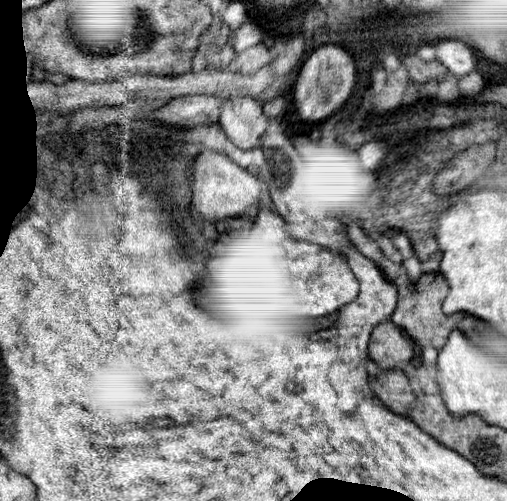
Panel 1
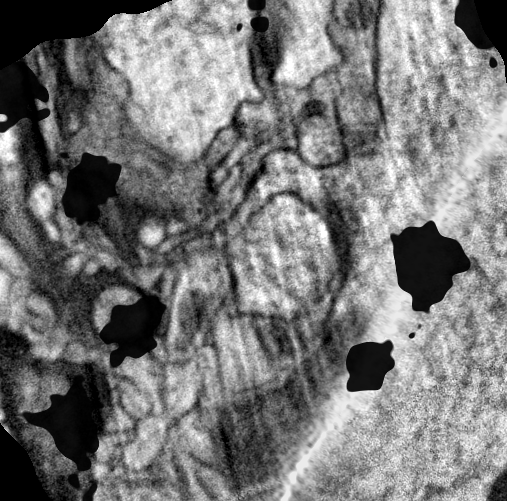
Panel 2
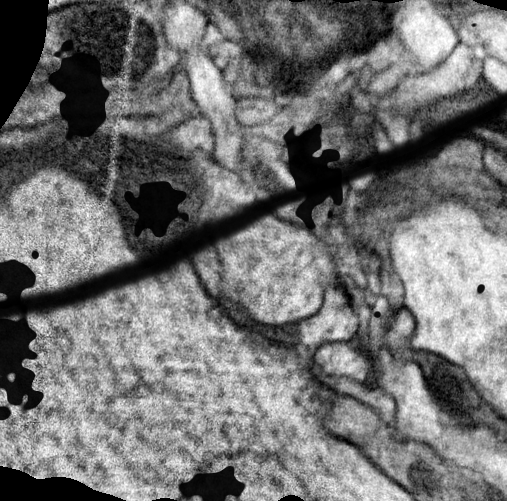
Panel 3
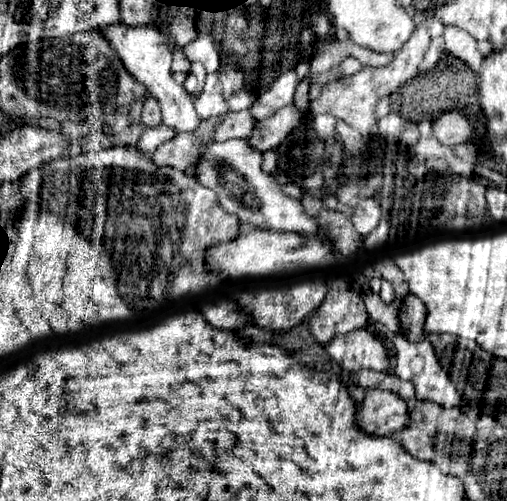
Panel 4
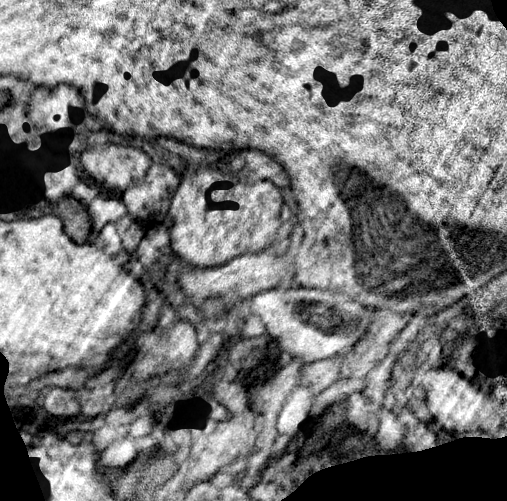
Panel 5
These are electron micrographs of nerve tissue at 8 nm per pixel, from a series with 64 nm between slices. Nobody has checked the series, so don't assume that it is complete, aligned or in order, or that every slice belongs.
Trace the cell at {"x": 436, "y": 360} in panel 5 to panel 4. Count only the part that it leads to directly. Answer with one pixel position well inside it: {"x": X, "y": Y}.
{"x": 150, "y": 116}

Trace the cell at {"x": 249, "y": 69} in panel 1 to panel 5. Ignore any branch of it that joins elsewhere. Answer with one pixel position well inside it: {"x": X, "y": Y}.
{"x": 319, "y": 373}

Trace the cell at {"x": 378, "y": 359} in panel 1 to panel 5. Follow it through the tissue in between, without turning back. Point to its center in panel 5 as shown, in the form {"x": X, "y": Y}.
{"x": 115, "y": 169}

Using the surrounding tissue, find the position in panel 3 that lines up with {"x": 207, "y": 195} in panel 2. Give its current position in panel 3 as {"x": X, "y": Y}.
{"x": 359, "y": 243}

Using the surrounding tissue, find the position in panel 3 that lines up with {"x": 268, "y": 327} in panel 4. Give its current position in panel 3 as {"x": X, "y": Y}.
{"x": 262, "y": 316}

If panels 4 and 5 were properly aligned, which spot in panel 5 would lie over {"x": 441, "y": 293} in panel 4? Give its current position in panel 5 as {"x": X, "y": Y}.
{"x": 56, "y": 257}

